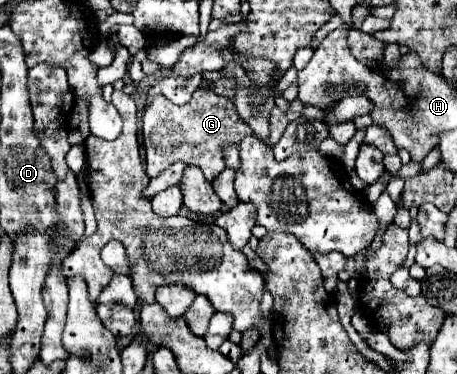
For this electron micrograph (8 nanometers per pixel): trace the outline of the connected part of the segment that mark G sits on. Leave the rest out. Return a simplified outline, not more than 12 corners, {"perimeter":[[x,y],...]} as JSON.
{"perimeter":[[153,97],[141,119],[147,175],[197,165],[213,181],[221,147],[251,135],[231,99]]}

